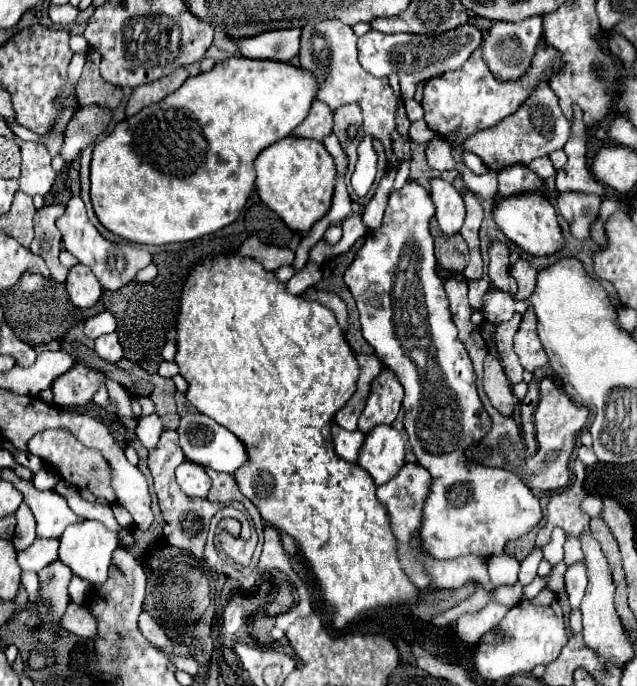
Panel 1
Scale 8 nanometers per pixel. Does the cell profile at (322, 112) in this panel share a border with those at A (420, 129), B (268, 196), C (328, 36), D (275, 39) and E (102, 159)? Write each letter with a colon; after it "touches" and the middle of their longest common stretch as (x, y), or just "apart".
A: apart
B: touches (306, 138)
C: touches (325, 104)
D: apart
E: touches (304, 118)

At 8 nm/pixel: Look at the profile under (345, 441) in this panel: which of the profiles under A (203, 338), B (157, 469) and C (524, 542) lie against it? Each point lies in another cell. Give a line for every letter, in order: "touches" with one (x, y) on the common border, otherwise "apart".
A: touches (335, 449)
B: apart
C: apart

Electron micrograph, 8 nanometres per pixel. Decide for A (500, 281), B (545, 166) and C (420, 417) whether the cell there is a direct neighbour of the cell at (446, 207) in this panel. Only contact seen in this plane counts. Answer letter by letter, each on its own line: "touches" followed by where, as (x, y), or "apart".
A: apart
B: apart
C: touches (433, 203)

